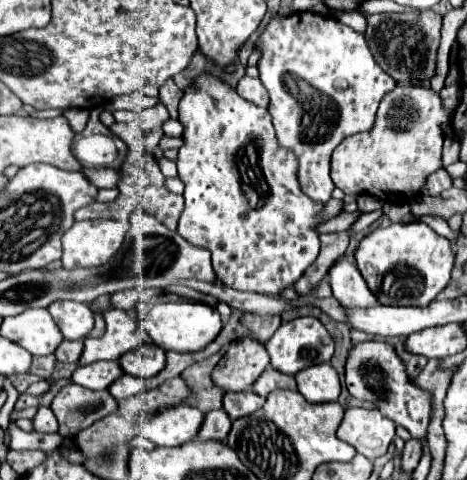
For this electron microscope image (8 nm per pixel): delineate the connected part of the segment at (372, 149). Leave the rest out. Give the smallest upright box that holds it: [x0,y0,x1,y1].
[331,87,451,199]

